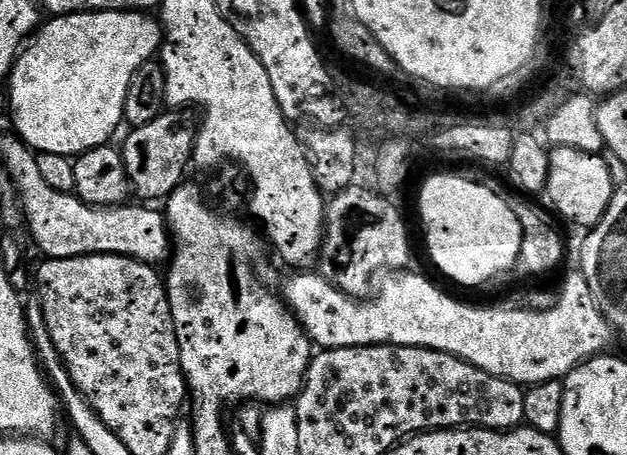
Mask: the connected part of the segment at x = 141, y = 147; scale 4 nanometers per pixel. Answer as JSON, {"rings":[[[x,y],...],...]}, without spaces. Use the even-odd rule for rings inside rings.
{"rings":[[[163,111],[152,123],[144,123],[144,127],[139,129],[131,128],[130,134],[126,137],[126,142],[120,145],[122,162],[126,168],[126,177],[130,180],[131,190],[135,194],[139,193],[147,202],[154,203],[154,200],[165,199],[171,193],[175,193],[178,186],[183,184],[184,177],[182,172],[186,169],[186,164],[189,166],[194,153],[194,143],[198,138],[198,127],[200,124],[197,116],[186,113],[190,111]]]}

